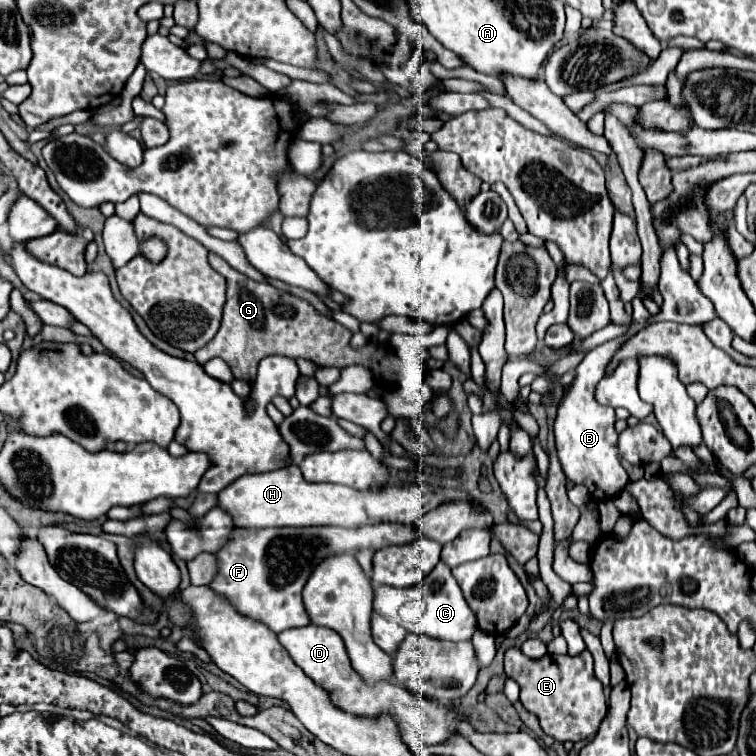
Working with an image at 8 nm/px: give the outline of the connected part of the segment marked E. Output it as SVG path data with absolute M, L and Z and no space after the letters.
M519 647L505 651L505 673L521 687L521 703L537 715L541 729L557 741L583 741L597 735L607 713L603 685L593 673L593 657L585 649L581 655L545 653L541 659L529 659Z

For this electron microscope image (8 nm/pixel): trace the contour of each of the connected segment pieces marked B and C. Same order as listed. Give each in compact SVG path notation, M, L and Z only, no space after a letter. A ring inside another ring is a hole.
M635 297L633 299L633 325L629 327L629 331L601 347L595 347L593 351L589 351L585 355L585 359L577 367L577 377L571 385L571 391L561 399L561 403L557 407L557 419L553 425L553 433L555 433L555 447L557 447L561 467L567 475L567 479L571 479L573 483L585 485L589 489L589 495L597 501L617 495L629 483L629 477L627 477L627 473L619 461L619 453L617 453L619 433L615 431L615 421L617 421L615 409L603 407L595 401L595 385L605 375L605 369L607 369L611 357L617 353L617 347L621 347L621 343L625 343L633 335L637 335L637 331L649 327L649 319L651 319L651 313L645 309L641 299Z
M439 561L437 567L419 583L407 589L397 589L389 585L375 587L375 601L373 609L381 613L385 619L399 623L409 633L417 635L429 635L431 639L441 641L469 641L473 633L477 631L477 617L473 615L471 607L467 605L455 577L451 575L451 569ZM421 599L425 601L425 611L421 613Z

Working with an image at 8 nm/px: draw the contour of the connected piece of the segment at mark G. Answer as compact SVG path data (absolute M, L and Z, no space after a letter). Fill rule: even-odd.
M209 253L209 265L219 271L227 279L227 303L223 309L223 321L213 341L209 341L203 349L195 353L199 365L205 365L209 359L221 357L233 371L233 375L249 385L255 383L257 365L263 357L269 355L285 355L291 359L303 357L313 361L317 367L349 367L349 365L363 365L367 367L377 385L385 391L397 387L397 377L401 373L401 365L397 355L387 351L383 343L367 343L361 349L353 349L349 345L351 331L331 317L319 313L311 303L299 299L291 293L285 293L269 283L259 283L249 279L247 275L233 269L225 259L215 253Z

